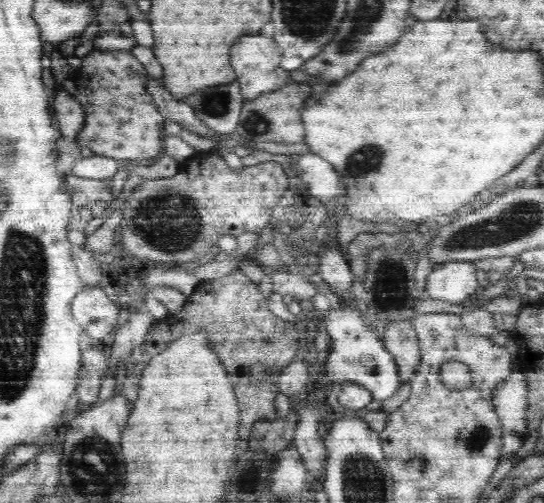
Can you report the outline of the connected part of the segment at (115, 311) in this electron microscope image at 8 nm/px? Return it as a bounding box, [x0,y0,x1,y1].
[72,286,119,341]

